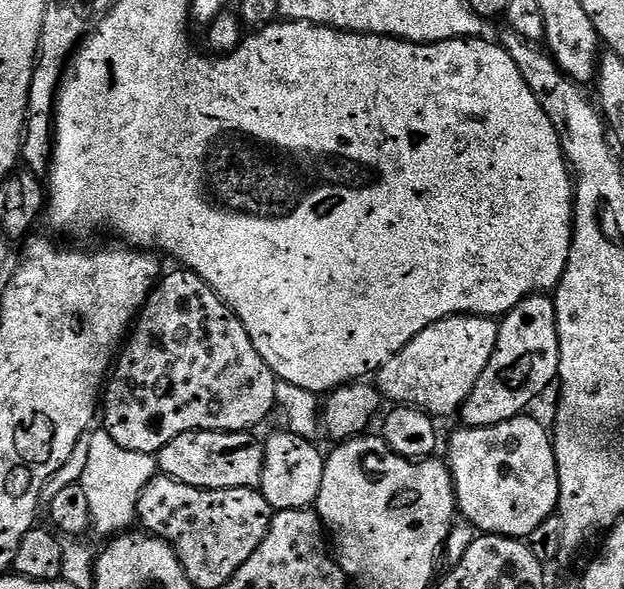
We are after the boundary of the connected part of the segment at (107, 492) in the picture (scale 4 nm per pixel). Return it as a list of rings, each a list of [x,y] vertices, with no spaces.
[[[96,430],[96,434],[89,437],[89,456],[85,459],[85,472],[78,485],[85,488],[85,500],[89,500],[90,529],[107,540],[130,531],[136,525],[141,492],[145,492],[145,484],[156,477],[157,462],[152,455],[121,448],[107,430]]]

